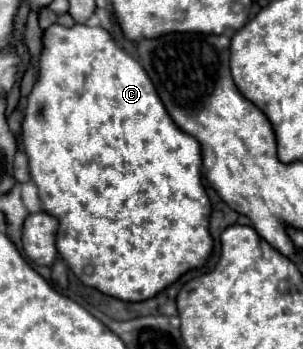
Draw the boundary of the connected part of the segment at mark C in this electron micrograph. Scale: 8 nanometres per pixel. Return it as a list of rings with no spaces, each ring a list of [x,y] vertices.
[[[51,24],[45,30],[43,52],[39,60],[39,80],[35,82],[29,94],[25,122],[22,123],[22,145],[29,156],[31,178],[37,184],[43,210],[59,220],[57,250],[67,262],[67,266],[71,268],[71,272],[83,284],[93,286],[101,290],[103,294],[119,298],[123,302],[143,302],[163,292],[167,286],[177,282],[185,272],[205,266],[205,262],[211,258],[211,252],[213,252],[213,238],[209,234],[211,204],[201,184],[199,142],[175,126],[171,116],[167,116],[167,110],[163,108],[163,102],[159,100],[151,78],[147,76],[147,72],[143,72],[143,66],[131,54],[127,54],[121,46],[117,46],[105,28],[101,26],[91,28],[85,24],[75,24],[73,28],[65,28],[61,24]]]

